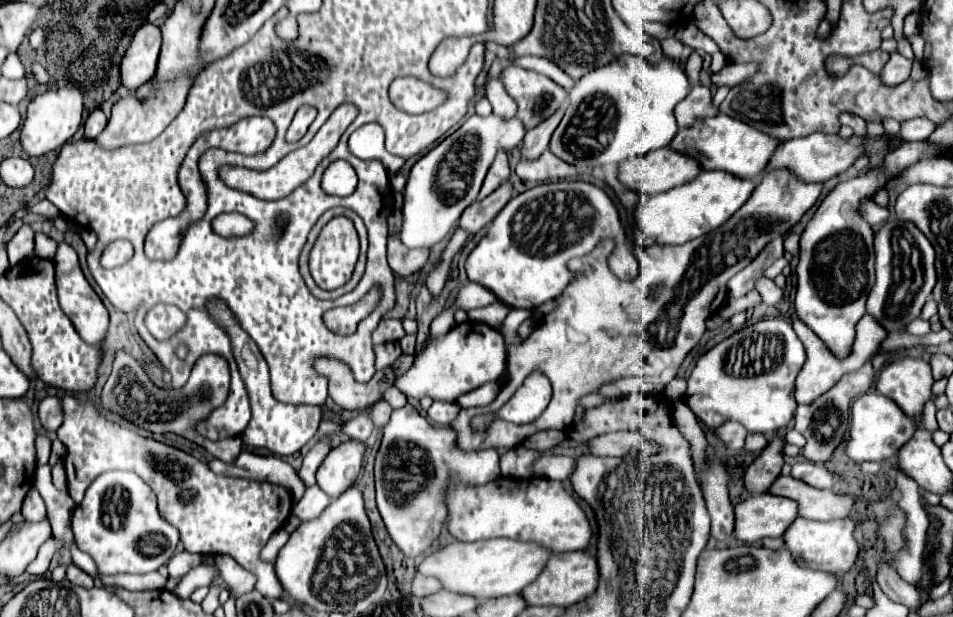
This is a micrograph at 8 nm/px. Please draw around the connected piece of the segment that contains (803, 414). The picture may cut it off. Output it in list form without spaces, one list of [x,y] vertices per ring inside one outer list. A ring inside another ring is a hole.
[[[866,363],[866,367],[862,367],[854,373],[846,373],[830,391],[826,391],[826,395],[818,397],[814,403],[798,405],[796,417],[794,417],[794,429],[806,437],[806,445],[800,449],[800,455],[804,455],[806,459],[812,459],[812,461],[830,459],[834,449],[842,443],[844,433],[848,431],[852,401],[856,397],[860,397],[862,393],[866,393],[872,383],[874,383],[874,369],[870,363]]]

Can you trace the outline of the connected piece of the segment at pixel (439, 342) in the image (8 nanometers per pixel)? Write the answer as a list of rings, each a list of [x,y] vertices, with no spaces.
[[[484,323],[457,324],[446,335],[440,335],[428,343],[428,347],[416,355],[414,365],[396,379],[396,387],[414,399],[432,397],[434,401],[456,401],[462,393],[478,389],[482,383],[500,381],[506,369],[506,345],[502,335]]]

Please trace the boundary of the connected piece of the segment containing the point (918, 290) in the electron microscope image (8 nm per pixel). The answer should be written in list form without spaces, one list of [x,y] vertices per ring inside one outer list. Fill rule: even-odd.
[[[890,217],[874,235],[876,251],[876,283],[868,295],[866,311],[888,331],[904,333],[906,325],[920,317],[922,307],[932,297],[936,285],[936,267],[934,267],[934,249],[926,235],[906,219]]]

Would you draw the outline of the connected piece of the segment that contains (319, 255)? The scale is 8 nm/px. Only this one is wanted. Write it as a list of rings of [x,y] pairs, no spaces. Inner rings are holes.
[[[334,217],[322,229],[322,233],[316,239],[314,249],[310,253],[310,273],[312,273],[314,281],[318,283],[318,287],[328,289],[328,291],[342,287],[350,279],[350,275],[354,271],[354,265],[356,265],[356,259],[358,259],[358,251],[360,251],[358,235],[356,235],[356,229],[354,229],[352,221],[346,219],[346,217]]]

